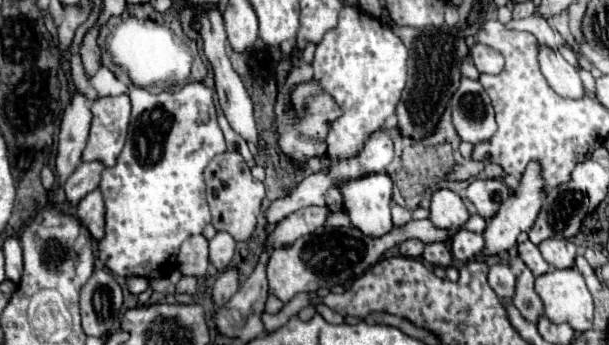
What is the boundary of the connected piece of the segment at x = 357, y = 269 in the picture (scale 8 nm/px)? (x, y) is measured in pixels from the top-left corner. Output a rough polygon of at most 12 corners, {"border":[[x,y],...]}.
{"border":[[430,220],[382,238],[324,226],[278,248],[268,262],[270,292],[350,284],[408,238],[448,242]]}

